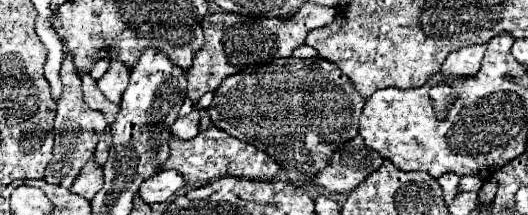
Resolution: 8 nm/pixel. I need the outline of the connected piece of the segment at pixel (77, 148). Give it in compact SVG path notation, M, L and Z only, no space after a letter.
M64 56L62 70L60 70L60 80L62 80L62 96L58 100L58 110L56 110L56 142L54 142L54 158L48 164L44 180L50 184L60 184L64 188L70 188L76 176L80 174L80 168L86 166L94 158L94 150L98 146L98 138L104 134L106 120L100 112L92 110L84 100L82 100L82 90L80 90L80 76L74 68L74 62Z

